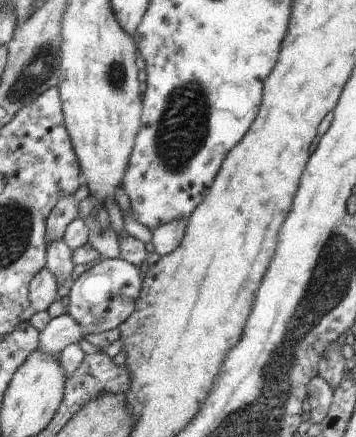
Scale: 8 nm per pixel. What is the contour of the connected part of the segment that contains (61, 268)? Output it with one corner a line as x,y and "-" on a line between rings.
63,239
47,246
46,269
56,278
59,296
67,296
70,293
70,288
74,281
71,276
74,266
72,250
65,244

